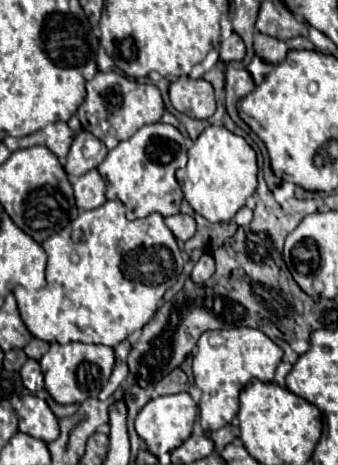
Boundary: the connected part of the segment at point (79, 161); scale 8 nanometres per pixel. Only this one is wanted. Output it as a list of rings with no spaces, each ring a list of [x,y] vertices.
[[[79,132],[69,148],[65,172],[69,176],[83,176],[85,172],[97,168],[107,156],[105,145],[90,132]]]

